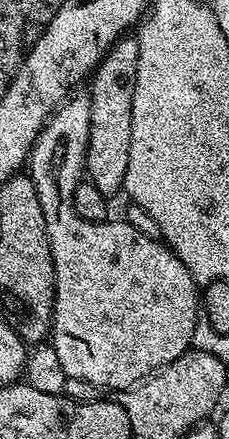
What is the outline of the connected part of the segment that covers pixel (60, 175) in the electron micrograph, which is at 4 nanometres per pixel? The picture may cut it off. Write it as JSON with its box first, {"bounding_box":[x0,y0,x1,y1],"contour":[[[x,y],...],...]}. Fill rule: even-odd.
{"bounding_box":[30,95,200,390],"contour":[[[69,95],[48,117],[30,157],[30,175],[38,190],[38,202],[42,202],[56,275],[50,343],[58,350],[58,362],[62,362],[68,378],[82,378],[82,382],[90,382],[101,390],[127,390],[192,348],[196,318],[200,315],[198,289],[190,270],[157,237],[142,234],[142,230],[134,230],[127,222],[95,224],[78,218],[72,192],[85,175],[91,102],[87,95],[76,95]]]}

